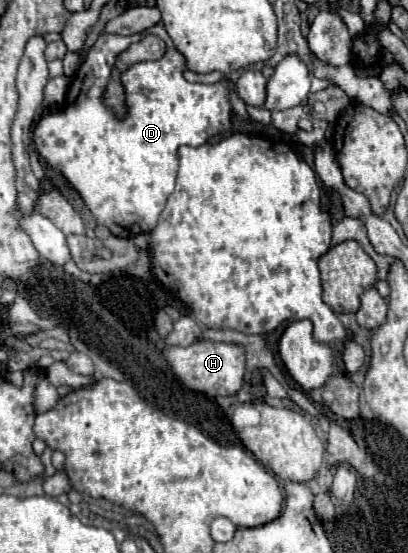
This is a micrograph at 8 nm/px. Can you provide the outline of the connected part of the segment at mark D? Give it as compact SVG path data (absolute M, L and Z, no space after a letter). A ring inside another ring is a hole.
M156 24L156 26L152 26L152 28L148 28L148 30L144 30L144 32L140 32L140 34L134 34L134 36L118 36L118 34L100 34L100 38L96 40L96 44L88 50L88 54L86 54L86 60L80 64L80 68L76 70L76 74L70 78L70 88L68 88L68 94L66 94L66 102L64 102L64 108L62 110L52 110L52 112L46 112L36 124L34 124L34 132L32 132L32 140L34 140L34 146L36 146L36 150L38 150L38 154L40 156L44 156L44 160L52 166L52 168L56 168L56 170L60 170L62 172L62 176L76 188L76 192L82 196L82 200L84 200L84 204L88 206L88 210L94 214L94 218L96 218L96 222L98 224L102 224L102 226L106 226L114 236L120 236L120 238L130 238L130 236L138 236L138 234L148 234L148 232L152 232L154 228L156 228L156 224L158 224L158 216L160 216L160 212L164 210L164 204L166 204L166 200L168 200L168 196L174 192L174 182L176 182L176 174L178 174L178 148L180 146L202 146L202 144L206 144L208 142L208 138L214 138L214 136L218 136L218 134L226 134L226 132L230 132L230 126L232 126L232 106L230 106L230 92L234 90L234 84L230 82L230 80L222 80L222 82L216 82L216 84L190 84L190 82L186 82L184 80L184 76L182 76L182 72L184 72L184 68L186 68L186 64L184 64L184 58L182 58L182 54L174 48L174 44L172 44L172 40L170 40L170 36L166 34L166 30L164 30L164 26L162 24ZM146 34L156 34L156 36L160 36L164 42L166 42L166 54L160 58L160 60L154 60L154 62L136 62L136 64L132 64L130 68L126 68L124 72L122 72L122 84L124 84L124 90L126 90L126 106L128 106L128 116L124 118L124 120L118 120L118 118L114 118L114 114L104 106L104 102L102 102L102 94L104 94L104 88L106 88L106 82L110 80L110 74L112 74L112 70L114 70L114 64L116 64L116 60L118 60L118 56L122 54L122 52L126 52L132 44L136 44L136 42L140 42Z

